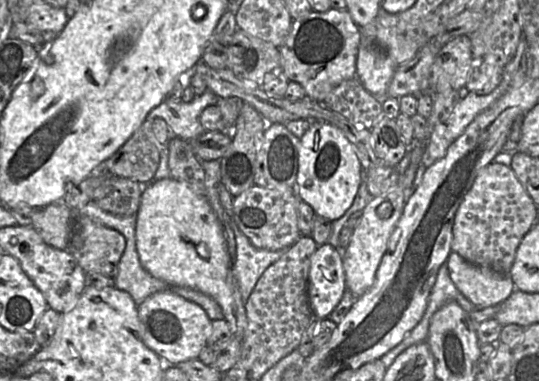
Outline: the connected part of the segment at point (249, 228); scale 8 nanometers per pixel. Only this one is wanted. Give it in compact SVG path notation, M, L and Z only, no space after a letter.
M253 185L233 198L234 221L254 247L271 251L288 249L301 236L297 213L301 200L295 196L294 188L290 186L264 188Z

